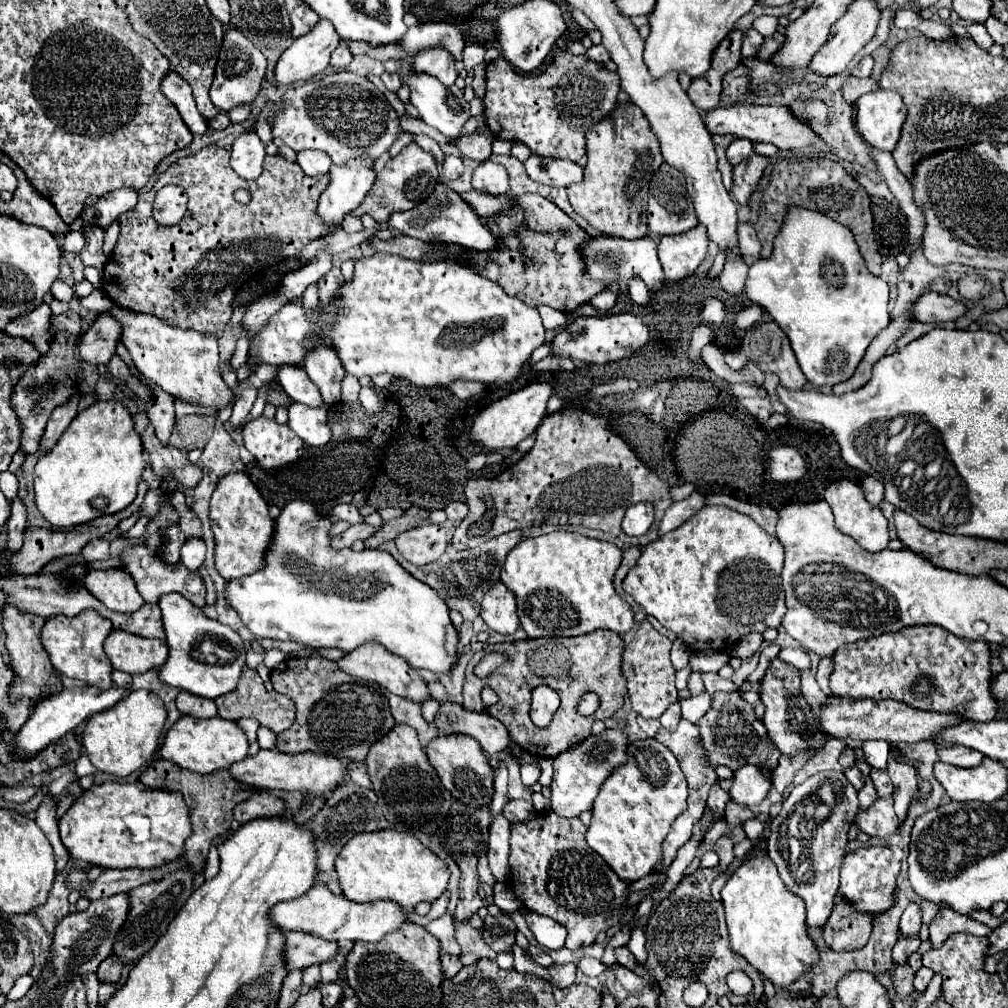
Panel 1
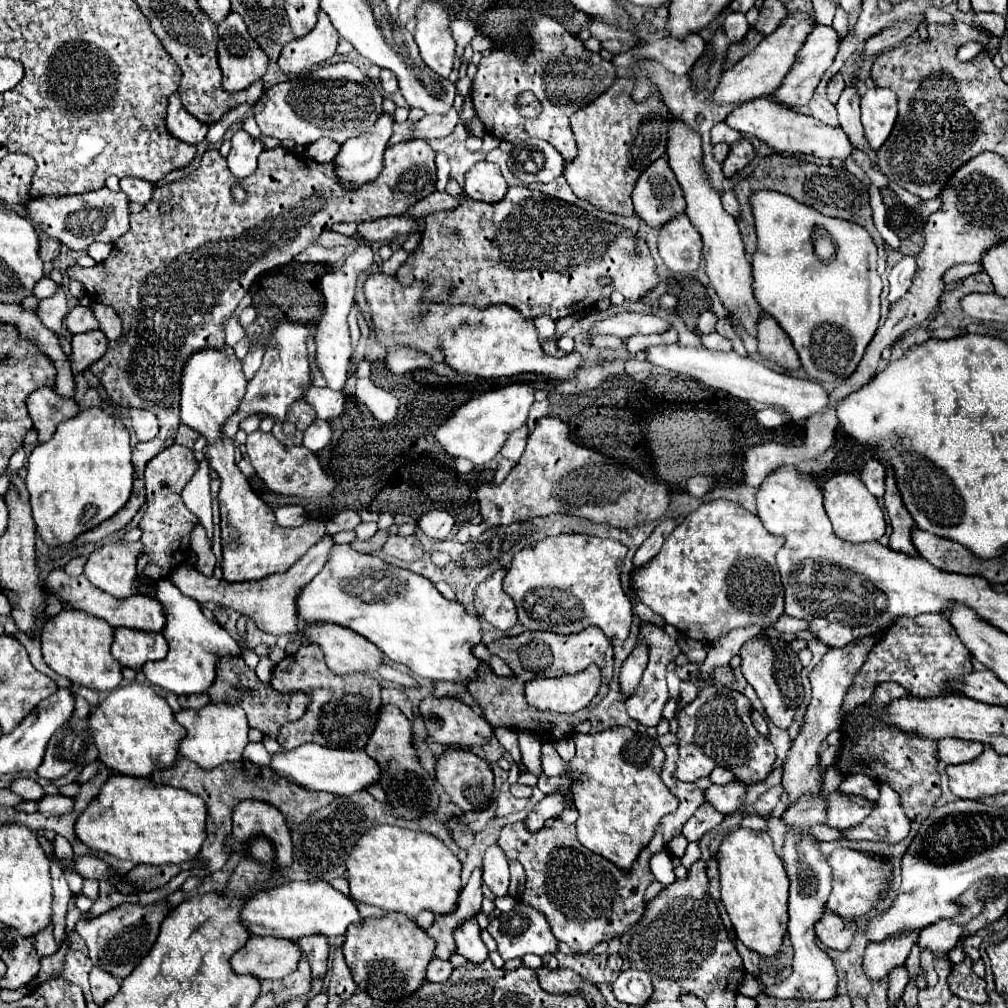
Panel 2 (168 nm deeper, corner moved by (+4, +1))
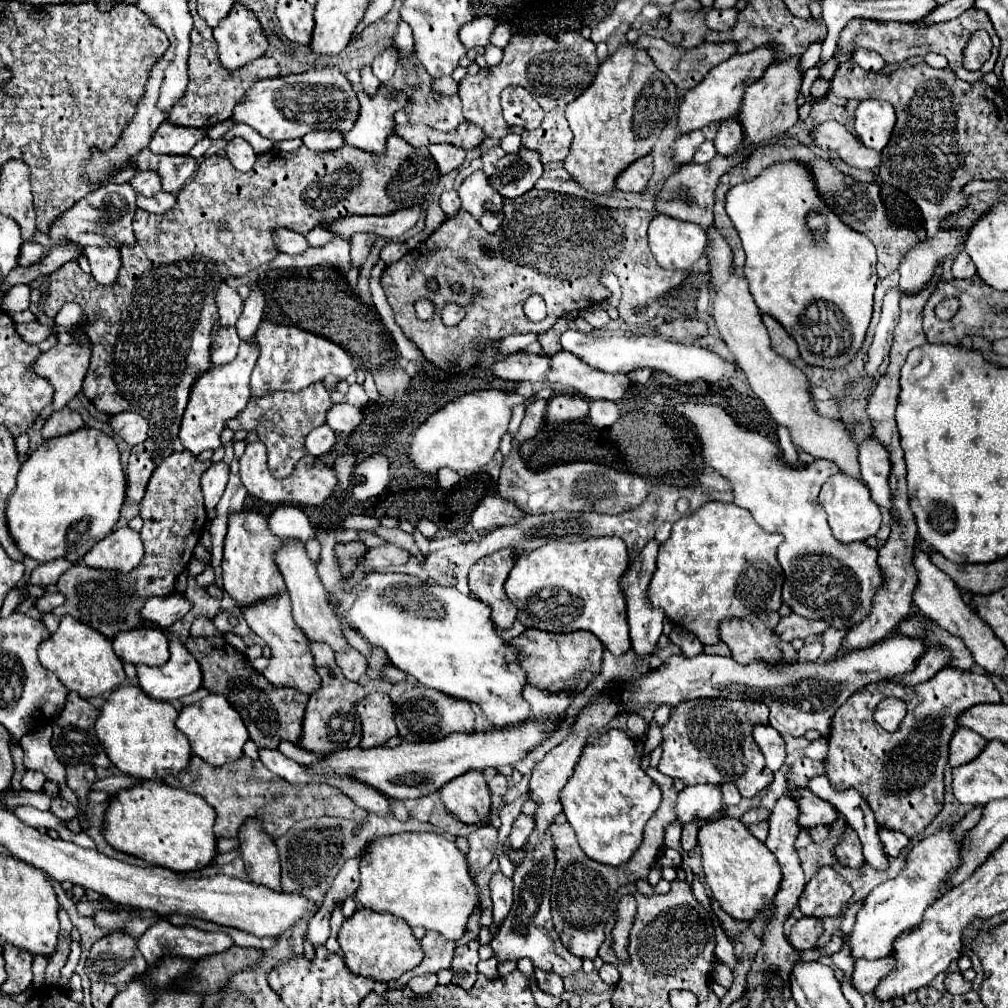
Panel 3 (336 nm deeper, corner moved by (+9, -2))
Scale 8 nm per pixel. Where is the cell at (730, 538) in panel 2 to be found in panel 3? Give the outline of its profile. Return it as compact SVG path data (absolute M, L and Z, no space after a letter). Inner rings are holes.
M709 501L695 513L673 523L671 537L659 547L657 569L653 573L647 599L653 607L665 611L665 615L681 629L693 633L703 645L717 645L719 623L723 619L745 619L749 615L773 613L781 607L781 585L783 571L777 563L777 547L783 541L777 533L765 533L751 517L749 511L737 507L735 503Z

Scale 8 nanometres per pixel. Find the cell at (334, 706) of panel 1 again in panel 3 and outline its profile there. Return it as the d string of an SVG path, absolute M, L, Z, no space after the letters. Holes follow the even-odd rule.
M337 663L317 667L317 673L321 677L321 687L311 693L303 717L303 733L301 739L297 741L297 747L311 753L333 753L337 749L357 747L361 741L361 719L355 711L355 705L363 701L363 697L367 695L365 689L359 683L349 681L341 673Z

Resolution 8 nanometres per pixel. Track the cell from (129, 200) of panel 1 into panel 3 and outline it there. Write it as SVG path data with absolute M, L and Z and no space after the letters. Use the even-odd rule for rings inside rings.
M149 171L137 173L137 175L135 175L133 179L129 179L127 183L133 187L135 193L145 195L145 197L153 197L155 193L161 191L161 181L159 181L157 173L149 173Z

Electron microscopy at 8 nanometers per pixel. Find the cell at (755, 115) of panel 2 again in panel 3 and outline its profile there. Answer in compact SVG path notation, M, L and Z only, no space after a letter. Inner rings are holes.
M825 121L813 127L811 139L815 147L823 151L837 151L839 157L857 169L875 169L881 163L881 153L873 153L871 149L865 149L861 141L841 123L837 121Z

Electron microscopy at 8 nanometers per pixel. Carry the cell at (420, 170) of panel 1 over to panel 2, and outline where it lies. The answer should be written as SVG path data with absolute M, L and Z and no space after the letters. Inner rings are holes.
M408 140L386 148L384 168L382 174L374 182L368 182L358 190L358 194L346 194L342 186L338 186L334 178L334 162L320 164L310 162L306 156L298 156L294 152L280 148L264 150L258 160L258 168L254 174L238 180L232 176L226 158L220 156L218 150L208 150L200 162L200 166L180 182L172 182L168 186L156 188L152 200L144 204L140 214L130 216L130 230L116 240L114 250L104 262L98 262L92 268L82 268L78 264L66 270L70 280L78 280L84 284L86 294L112 306L120 320L122 320L122 334L118 340L108 342L106 354L94 362L90 372L102 382L106 394L118 406L128 408L146 408L160 420L160 434L150 442L136 444L132 450L132 464L134 464L134 490L130 500L118 514L102 522L98 528L82 534L74 546L82 546L86 542L98 542L118 530L122 530L140 506L146 500L144 494L144 468L150 458L160 454L164 448L174 444L178 426L180 426L180 378L182 366L190 354L196 354L204 348L224 348L224 328L222 320L230 316L230 310L236 310L242 296L248 292L250 284L256 280L258 274L272 270L276 266L288 264L298 252L316 244L320 232L330 230L336 222L364 222L364 220L378 220L384 216L400 216L412 204L426 198L434 192L436 184L436 166L434 166L434 150L428 146L426 140ZM240 184L248 198L242 206L238 206L232 198L232 186ZM166 202L172 206L170 214L160 214L158 206Z

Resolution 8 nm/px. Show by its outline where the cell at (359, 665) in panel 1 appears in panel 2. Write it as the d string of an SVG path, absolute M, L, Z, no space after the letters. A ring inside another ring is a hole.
M314 622L314 626L304 628L304 636L320 644L328 668L336 674L376 674L384 658L370 640L344 626Z

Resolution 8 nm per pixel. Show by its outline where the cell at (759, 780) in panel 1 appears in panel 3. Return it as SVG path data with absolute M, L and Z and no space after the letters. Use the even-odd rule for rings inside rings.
M719 785L685 787L677 799L677 815L681 823L693 819L711 819L711 815L725 809Z

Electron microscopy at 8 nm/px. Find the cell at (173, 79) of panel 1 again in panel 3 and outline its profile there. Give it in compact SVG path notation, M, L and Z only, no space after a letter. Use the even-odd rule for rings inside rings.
M163 121L153 133L149 149L159 155L187 155L193 149L193 145L205 135L207 135L205 129L181 127L181 125Z

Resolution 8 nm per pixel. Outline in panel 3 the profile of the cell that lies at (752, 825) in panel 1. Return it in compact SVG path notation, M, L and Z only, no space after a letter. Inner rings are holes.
M731 817L713 819L703 825L699 833L699 845L705 881L721 909L735 921L755 923L765 907L773 905L773 899L779 891L781 869L777 865L777 857L757 837L753 837L739 819Z

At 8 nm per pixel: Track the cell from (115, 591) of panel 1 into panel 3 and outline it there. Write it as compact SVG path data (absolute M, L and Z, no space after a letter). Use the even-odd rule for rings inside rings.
M121 527L101 539L97 545L93 545L93 549L83 557L83 563L93 569L129 573L141 563L143 555L145 551L139 533L129 527Z

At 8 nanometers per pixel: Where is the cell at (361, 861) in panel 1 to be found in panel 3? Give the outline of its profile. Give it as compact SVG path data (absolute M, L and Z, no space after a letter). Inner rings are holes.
M405 831L385 837L375 837L367 843L365 853L361 855L361 883L355 891L355 899L375 913L391 913L395 917L401 917L411 927L425 927L431 931L439 931L447 939L459 939L465 931L465 923L471 915L471 911L479 905L477 897L477 885L469 877L467 871L467 859L455 843L447 841L445 837L437 833L417 833L417 831Z

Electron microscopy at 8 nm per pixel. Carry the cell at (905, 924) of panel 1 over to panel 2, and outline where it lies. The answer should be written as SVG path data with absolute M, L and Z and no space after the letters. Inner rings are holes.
M918 932L900 936L900 938L892 938L880 944L868 944L866 946L866 954L864 954L864 974L868 976L868 980L876 982L882 980L884 976L888 976L894 968L904 966L912 946L916 944Z

